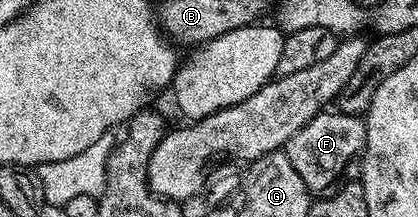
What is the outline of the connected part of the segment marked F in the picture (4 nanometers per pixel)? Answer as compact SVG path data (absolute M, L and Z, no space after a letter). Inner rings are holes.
M324 109L309 121L309 125L297 129L297 133L289 137L285 150L289 161L293 161L293 169L297 169L301 181L305 181L307 190L312 196L322 197L336 190L344 178L342 175L354 163L356 166L360 162L366 140L367 125L360 116L344 115L338 109Z

